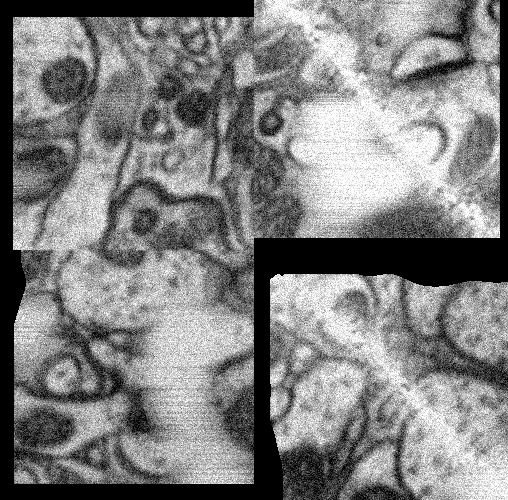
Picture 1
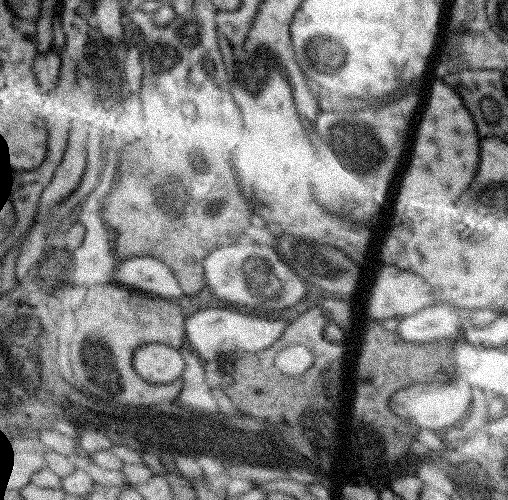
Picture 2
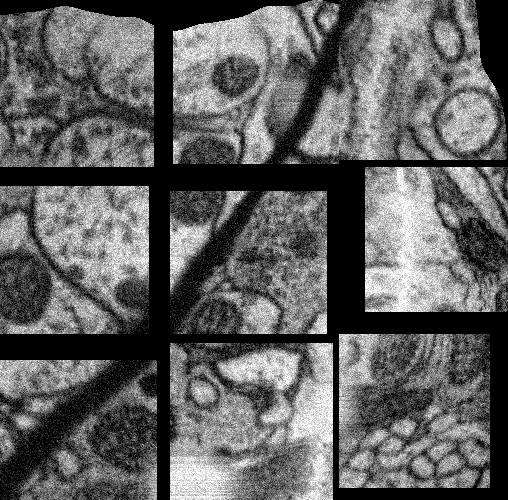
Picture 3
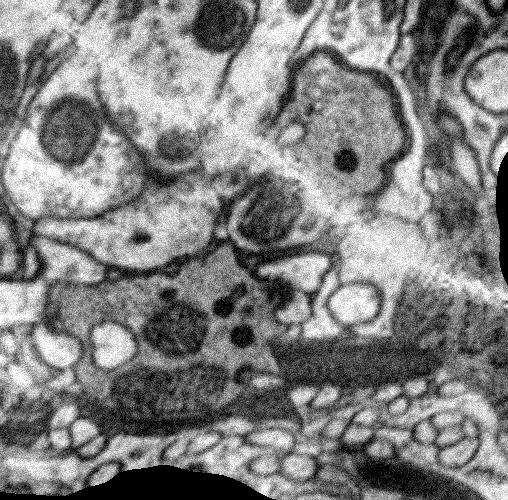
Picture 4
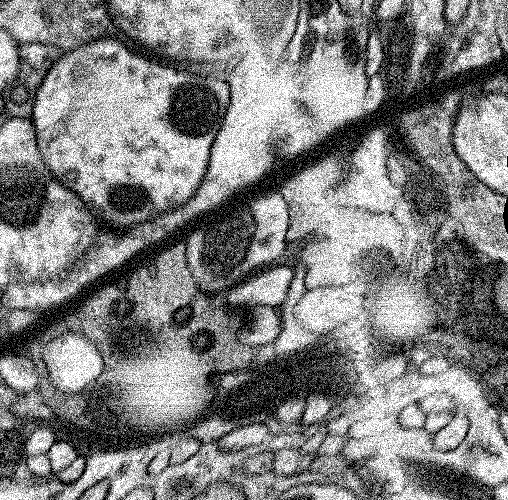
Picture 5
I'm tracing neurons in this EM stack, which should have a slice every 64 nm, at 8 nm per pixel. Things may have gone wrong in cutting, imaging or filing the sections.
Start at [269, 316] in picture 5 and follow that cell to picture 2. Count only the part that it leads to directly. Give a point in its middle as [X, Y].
[214, 378]

